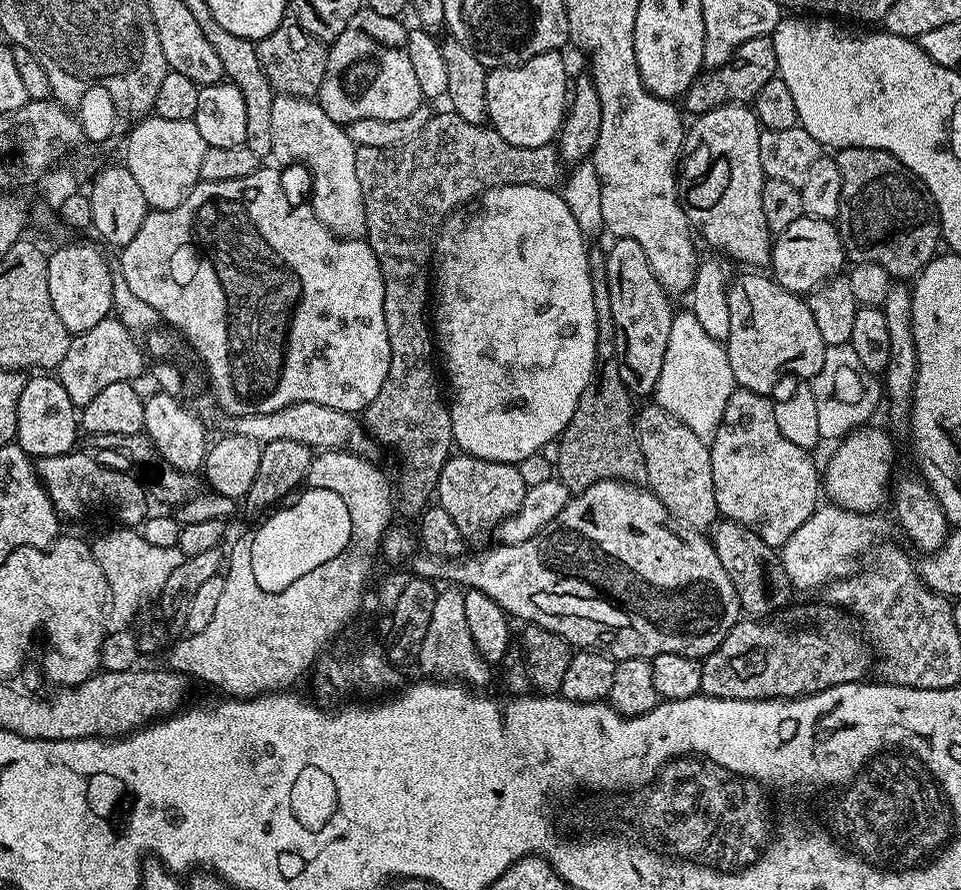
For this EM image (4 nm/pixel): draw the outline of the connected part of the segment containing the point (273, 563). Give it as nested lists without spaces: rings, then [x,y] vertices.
[[[305,489],[297,504],[276,511],[270,514],[273,515],[255,532],[248,544],[254,580],[266,593],[281,593],[303,574],[344,552],[352,540],[350,510],[332,490]]]

